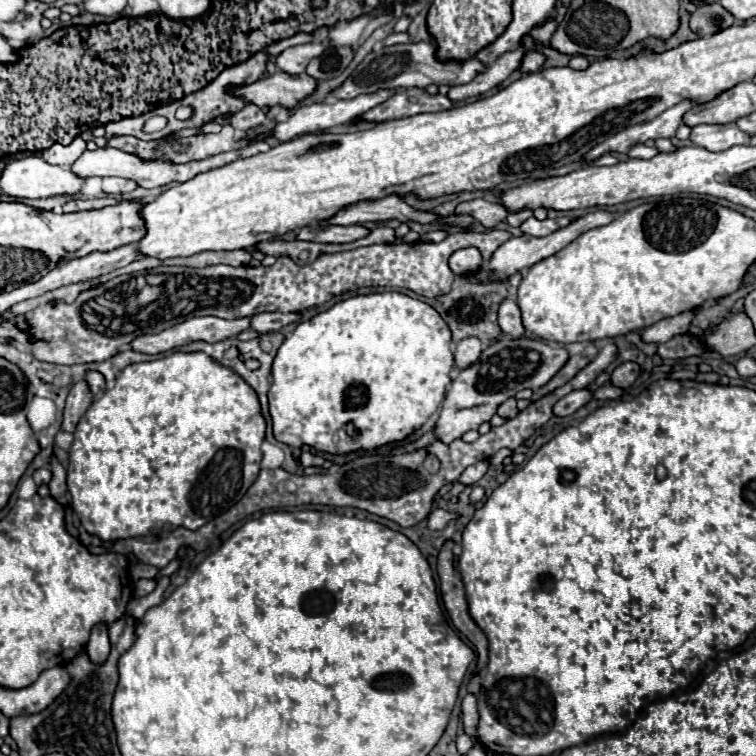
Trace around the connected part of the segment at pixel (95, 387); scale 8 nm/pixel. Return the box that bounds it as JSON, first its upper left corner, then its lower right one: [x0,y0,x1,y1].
[84,372,106,394]

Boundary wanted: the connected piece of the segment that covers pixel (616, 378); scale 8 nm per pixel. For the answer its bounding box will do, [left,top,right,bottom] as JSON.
[612,362,640,388]

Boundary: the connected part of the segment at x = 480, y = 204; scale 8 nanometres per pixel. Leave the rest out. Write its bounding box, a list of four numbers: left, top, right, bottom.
[456,198,508,228]

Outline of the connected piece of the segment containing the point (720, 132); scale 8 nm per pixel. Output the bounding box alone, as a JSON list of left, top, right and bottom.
[690,122,750,152]

